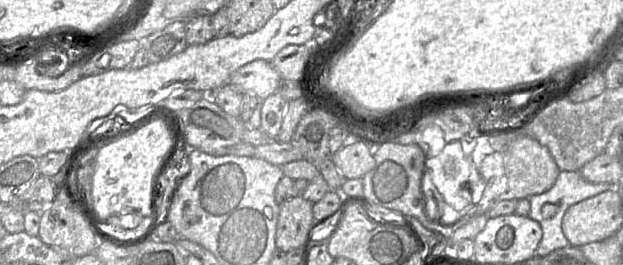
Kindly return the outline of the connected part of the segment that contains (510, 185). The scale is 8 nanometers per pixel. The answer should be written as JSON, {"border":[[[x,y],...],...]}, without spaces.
{"border":[[[518,136],[505,150],[503,164],[507,177],[507,188],[500,194],[499,201],[519,200],[542,194],[553,187],[560,169],[549,150],[529,136]]]}

